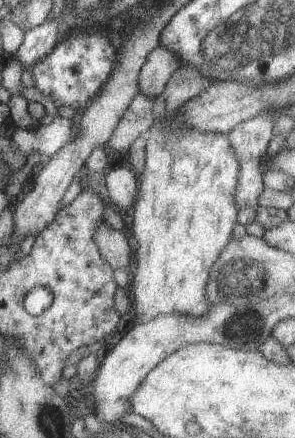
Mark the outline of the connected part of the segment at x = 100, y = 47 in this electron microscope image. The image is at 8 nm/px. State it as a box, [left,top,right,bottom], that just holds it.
[31,32,115,107]

